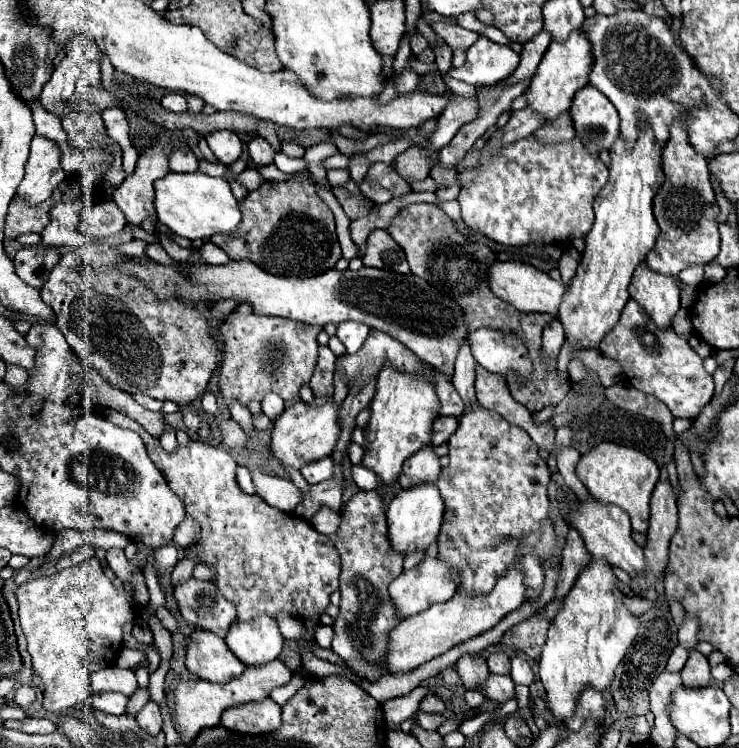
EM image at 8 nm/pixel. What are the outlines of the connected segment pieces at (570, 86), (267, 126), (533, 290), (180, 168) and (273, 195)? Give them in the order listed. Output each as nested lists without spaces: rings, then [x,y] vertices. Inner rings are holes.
[[[574,31],[572,35],[568,35],[568,39],[564,43],[552,41],[548,51],[544,53],[534,77],[530,79],[528,89],[524,91],[528,107],[532,111],[540,113],[546,121],[554,121],[558,115],[562,115],[570,109],[574,93],[588,85],[590,69],[592,69],[592,51],[590,51],[586,37],[580,31]]]
[[[262,121],[262,123],[260,123],[260,131],[258,131],[258,135],[262,135],[262,137],[274,147],[274,151],[280,151],[280,141],[278,141],[274,129],[272,129],[272,123]]]
[[[512,259],[512,261],[494,261],[488,267],[488,285],[492,289],[492,293],[500,299],[504,299],[506,303],[514,305],[518,311],[524,313],[550,313],[550,315],[558,315],[558,305],[562,301],[562,295],[566,291],[566,285],[560,281],[550,279],[544,271],[536,269],[530,263]]]
[[[184,143],[176,145],[170,157],[170,169],[178,171],[178,173],[188,173],[188,171],[196,171],[198,169],[198,159],[194,157],[192,149]]]
[[[308,179],[264,181],[240,203],[242,221],[232,235],[214,235],[210,241],[232,259],[248,259],[274,275],[314,277],[336,265],[342,257],[336,237],[334,215],[316,195],[316,185]]]

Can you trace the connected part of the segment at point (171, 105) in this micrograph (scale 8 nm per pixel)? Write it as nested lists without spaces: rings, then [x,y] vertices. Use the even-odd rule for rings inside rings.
[[[172,91],[166,93],[166,95],[162,95],[160,105],[162,105],[164,109],[168,109],[168,111],[176,111],[176,113],[182,113],[182,111],[188,109],[188,105],[186,105],[186,97],[184,97],[182,93],[172,93]]]

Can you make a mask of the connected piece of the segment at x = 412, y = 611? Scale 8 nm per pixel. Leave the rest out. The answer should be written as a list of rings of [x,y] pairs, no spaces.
[[[424,559],[422,563],[418,563],[416,567],[412,567],[410,571],[400,573],[388,587],[390,591],[390,599],[396,607],[396,615],[400,619],[408,619],[412,615],[418,615],[420,611],[428,609],[432,603],[442,603],[452,599],[452,595],[456,593],[458,583],[452,581],[452,569],[446,567],[446,563],[440,563],[440,559]]]

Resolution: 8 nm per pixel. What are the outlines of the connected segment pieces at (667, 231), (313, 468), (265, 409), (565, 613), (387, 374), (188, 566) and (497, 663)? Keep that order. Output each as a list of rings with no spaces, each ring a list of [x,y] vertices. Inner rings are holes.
[[[684,123],[670,127],[670,141],[662,151],[662,171],[664,183],[654,197],[654,217],[660,227],[654,249],[648,253],[646,263],[652,271],[676,277],[688,265],[704,265],[718,255],[720,235],[718,235],[718,203],[714,189],[710,185],[708,161],[692,151],[688,145],[688,129]]]
[[[330,457],[312,461],[312,463],[308,463],[308,465],[304,465],[304,467],[300,469],[302,477],[304,477],[310,485],[330,479],[330,477],[332,477],[332,471],[334,471],[334,461],[332,461]]]
[[[270,391],[270,393],[264,397],[264,401],[262,401],[262,413],[274,421],[274,419],[280,417],[282,411],[284,411],[284,401],[282,401],[276,393]]]
[[[592,559],[576,579],[566,595],[564,607],[548,629],[548,639],[540,657],[540,681],[546,689],[550,713],[562,723],[574,715],[580,691],[588,687],[604,691],[612,683],[614,669],[638,635],[640,619],[624,607],[624,593],[618,591],[614,581],[612,567],[602,559]]]
[[[384,365],[384,369],[378,373],[376,393],[370,403],[370,421],[364,429],[366,445],[362,467],[374,471],[382,487],[392,485],[400,475],[402,463],[424,445],[428,445],[432,435],[432,423],[438,417],[438,405],[440,401],[434,393],[434,385],[430,379],[404,375],[390,365]]]
[[[182,559],[182,561],[178,561],[178,565],[174,567],[174,571],[172,571],[172,587],[178,587],[182,581],[186,581],[190,575],[192,575],[192,569],[196,567],[196,561],[194,559]]]
[[[492,653],[488,659],[486,659],[488,667],[490,667],[490,673],[498,673],[498,675],[508,675],[510,673],[510,657],[508,653]]]

